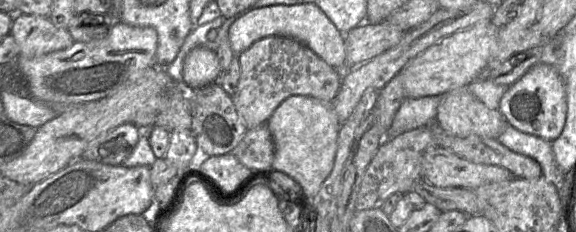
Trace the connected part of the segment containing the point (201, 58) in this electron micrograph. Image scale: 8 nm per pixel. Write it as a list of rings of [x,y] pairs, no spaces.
[[[195,47],[184,60],[182,76],[189,88],[200,89],[214,83],[220,74],[221,67],[216,52],[206,47]]]

